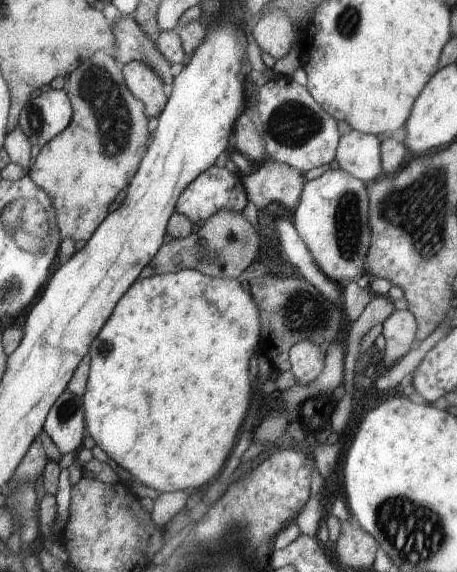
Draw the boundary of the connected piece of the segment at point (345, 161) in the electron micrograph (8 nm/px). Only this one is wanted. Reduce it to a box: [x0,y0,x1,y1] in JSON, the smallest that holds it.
[336,130,383,181]

